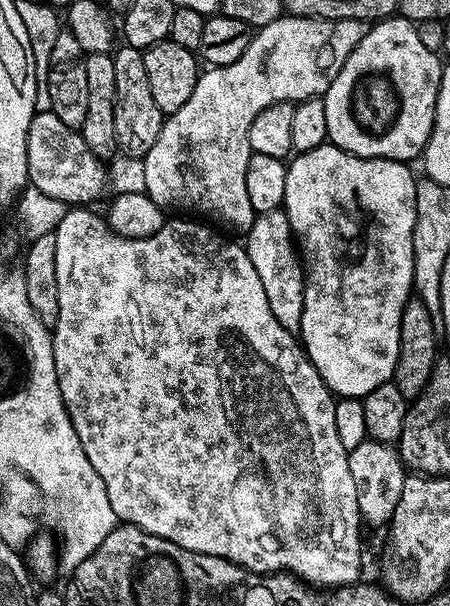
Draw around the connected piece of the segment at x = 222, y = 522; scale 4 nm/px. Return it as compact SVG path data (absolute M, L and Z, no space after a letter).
M76 205L65 210L62 221L58 221L54 232L58 241L56 256L54 256L56 276L58 277L58 321L51 328L54 365L56 366L56 376L60 382L64 407L78 433L78 441L82 441L82 449L86 449L86 457L90 457L90 465L94 465L94 473L98 473L98 477L102 477L102 485L106 485L106 497L110 497L110 505L114 505L117 520L133 523L134 526L141 527L143 531L151 535L166 537L166 541L174 541L178 545L182 545L182 549L228 559L232 563L237 563L239 567L246 568L247 571L295 575L297 579L316 589L347 587L361 578L360 527L362 528L362 520L358 509L358 489L354 489L354 477L350 477L349 451L342 445L342 441L338 441L338 425L334 425L336 399L322 381L318 369L308 359L308 355L298 342L297 336L293 332L287 331L278 321L278 317L274 317L274 313L270 309L270 301L266 301L266 289L262 289L262 280L259 279L258 273L254 269L254 261L250 261L247 250L241 244L239 247L238 244L223 239L219 235L219 233L221 234L219 230L216 232L211 229L216 230L207 222L197 221L192 217L172 217L164 222L162 229L158 229L158 233L147 235L144 239L127 239L114 233L108 225L107 218L100 216L99 219L92 209Z

